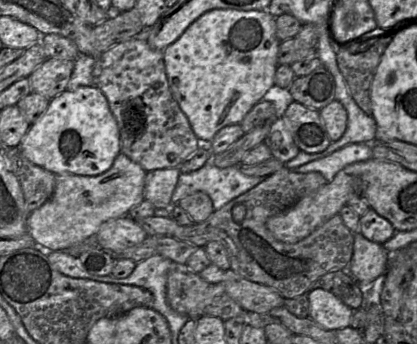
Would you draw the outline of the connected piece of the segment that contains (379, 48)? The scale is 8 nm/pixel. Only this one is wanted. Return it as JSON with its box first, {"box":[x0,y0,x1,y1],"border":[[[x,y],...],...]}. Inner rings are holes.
{"box":[337,38,392,116],"border":[[[386,38],[379,41],[363,40],[354,41],[347,48],[337,48],[337,65],[342,73],[348,90],[356,104],[369,116],[371,116],[370,91],[376,68],[381,57],[390,44],[392,38]]]}

